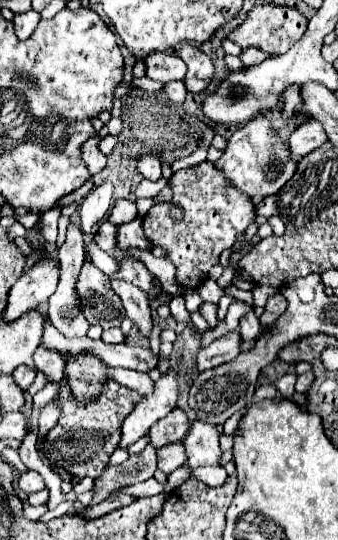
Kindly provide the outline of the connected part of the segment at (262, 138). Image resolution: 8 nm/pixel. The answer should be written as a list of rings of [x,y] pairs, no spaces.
[[[259,115],[259,119],[251,119],[251,123],[245,123],[231,135],[223,157],[215,165],[247,197],[257,197],[273,195],[275,191],[279,191],[295,173],[297,159],[291,155],[291,151],[287,151],[287,141],[283,141],[271,129],[269,119],[265,115]]]

